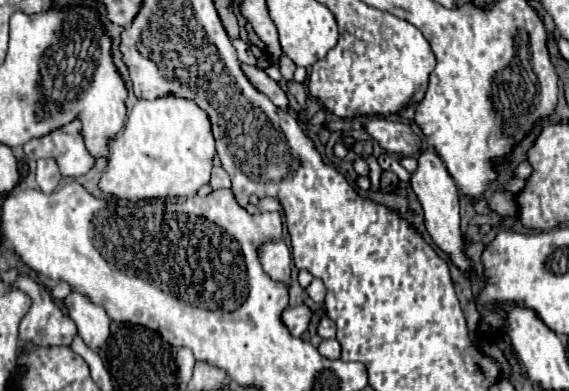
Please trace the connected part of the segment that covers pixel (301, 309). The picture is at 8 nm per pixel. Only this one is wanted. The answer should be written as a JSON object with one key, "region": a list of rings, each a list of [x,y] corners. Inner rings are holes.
{"region":[[[300,304],[296,308],[286,308],[282,312],[282,322],[290,330],[292,336],[302,336],[306,332],[306,328],[308,328],[310,314],[312,314],[310,308],[304,306],[304,304]]]}

